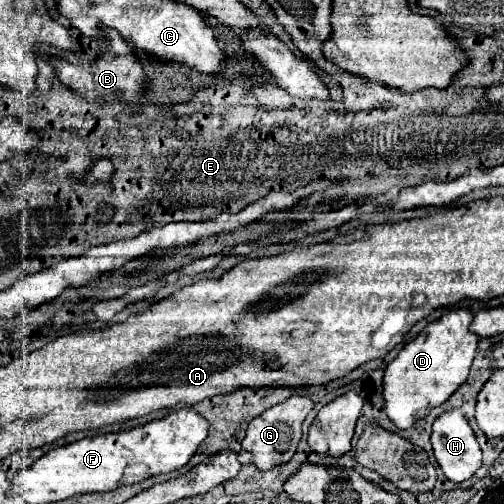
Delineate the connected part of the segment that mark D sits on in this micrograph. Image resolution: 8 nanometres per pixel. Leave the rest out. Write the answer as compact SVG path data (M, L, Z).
M468 309L448 311L442 319L428 323L426 329L404 349L384 371L386 415L398 429L410 429L434 407L442 405L466 379L476 353L478 337L468 329L474 315Z

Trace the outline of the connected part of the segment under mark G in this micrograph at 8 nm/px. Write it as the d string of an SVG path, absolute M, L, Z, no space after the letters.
M292 395L290 399L278 403L276 407L270 407L268 411L264 411L262 415L258 415L256 419L250 421L246 437L242 441L242 449L252 455L252 461L260 471L268 471L268 469L284 465L292 459L292 455L296 453L298 441L302 437L302 423L312 407L314 407L314 403L308 397Z

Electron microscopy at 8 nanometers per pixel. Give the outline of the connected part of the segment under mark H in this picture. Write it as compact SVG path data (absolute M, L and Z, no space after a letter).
M458 409L446 411L434 421L434 425L432 425L432 449L434 449L434 457L436 457L442 473L452 483L462 483L462 481L470 479L478 471L478 467L482 465L482 451L480 451L480 445L476 441L476 435L474 435L472 427L468 425L466 417Z

